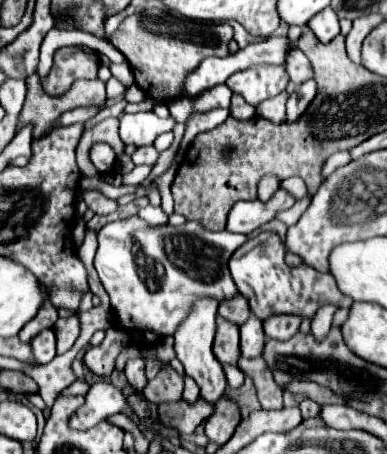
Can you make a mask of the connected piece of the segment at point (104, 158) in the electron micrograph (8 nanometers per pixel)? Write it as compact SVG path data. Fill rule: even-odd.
M95 143L91 147L91 163L101 175L117 171L117 155L109 143Z

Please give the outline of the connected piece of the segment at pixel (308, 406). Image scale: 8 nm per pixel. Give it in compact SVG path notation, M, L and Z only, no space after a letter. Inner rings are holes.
M303 399L299 407L301 407L301 413L303 413L303 419L317 417L317 415L319 415L319 409L321 409L313 399Z

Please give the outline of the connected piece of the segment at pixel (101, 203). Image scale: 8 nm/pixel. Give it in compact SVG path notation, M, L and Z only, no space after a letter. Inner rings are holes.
M87 191L85 193L85 203L97 215L107 215L107 213L113 213L117 209L117 201L103 197L99 191Z

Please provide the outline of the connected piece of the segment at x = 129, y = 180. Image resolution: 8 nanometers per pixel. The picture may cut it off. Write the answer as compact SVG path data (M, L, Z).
M137 165L131 173L123 175L123 185L141 185L151 173L151 167L145 167L145 165Z

